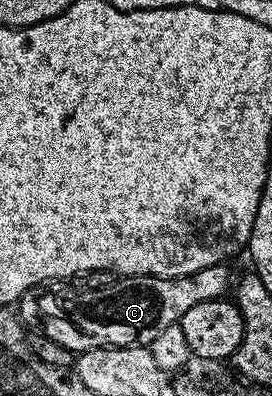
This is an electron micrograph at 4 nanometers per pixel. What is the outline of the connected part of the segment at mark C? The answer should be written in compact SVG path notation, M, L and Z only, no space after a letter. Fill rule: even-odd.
M225 264L204 267L204 271L196 271L187 277L132 277L129 279L118 279L115 280L112 287L101 289L100 291L84 291L83 293L76 292L73 284L67 283L66 281L52 281L39 288L29 289L24 294L20 302L20 317L27 326L34 325L30 327L37 327L45 337L52 339L56 343L60 343L60 347L68 347L76 355L79 353L87 353L93 349L109 349L112 345L116 347L124 347L125 345L145 345L148 347L152 343L152 339L156 339L156 335L163 333L167 327L179 324L182 320L182 316L185 315L191 307L196 307L196 303L217 301L227 296L228 290L232 285L232 277L230 281L230 273L226 268L227 266Z

